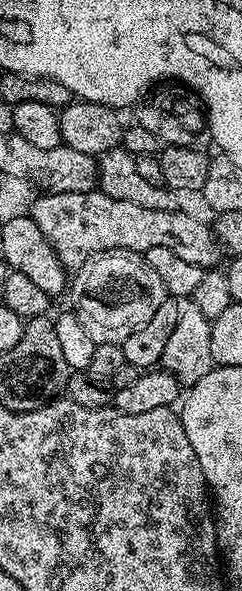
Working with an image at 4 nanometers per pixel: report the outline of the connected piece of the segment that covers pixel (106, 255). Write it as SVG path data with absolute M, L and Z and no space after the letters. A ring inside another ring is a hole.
M109 249L93 253L76 270L68 285L68 297L74 300L72 311L76 319L80 319L84 331L92 335L95 345L121 345L132 331L140 331L140 327L152 319L152 314L168 299L168 294L164 283L160 283L160 275L148 267L143 254L127 249Z

